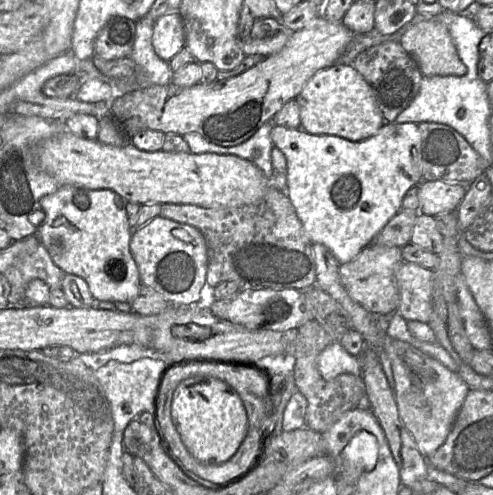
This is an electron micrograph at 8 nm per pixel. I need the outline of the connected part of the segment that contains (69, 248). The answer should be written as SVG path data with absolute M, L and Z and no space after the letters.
M63 185L50 195L41 198L40 206L45 213L45 221L37 234L52 261L65 274L81 277L87 283L96 302L131 303L142 287L138 267L130 252L132 225L126 213L127 201L109 189L91 190L76 185Z

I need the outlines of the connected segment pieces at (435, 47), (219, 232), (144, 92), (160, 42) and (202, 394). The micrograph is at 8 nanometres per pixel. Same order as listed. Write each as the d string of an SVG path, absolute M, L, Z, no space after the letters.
M430 19L410 24L400 42L423 76L463 76L467 72L448 28L440 21Z
M269 187L256 203L236 208L165 203L160 216L191 225L203 235L208 254L208 289L221 282L235 282L241 290L306 289L316 285L312 243L286 191L277 187Z
M321 15L303 29L293 31L279 52L240 75L188 87L169 83L116 94L110 114L129 139L147 129L181 136L197 132L214 144L235 146L249 139L286 102L295 99L316 72L339 62L354 36L342 21L329 21Z
M178 11L168 12L156 20L152 45L155 53L168 63L185 47L184 25Z
M209 376L190 377L177 386L171 417L187 450L205 464L221 464L229 460L248 432L247 413L238 393L224 381Z

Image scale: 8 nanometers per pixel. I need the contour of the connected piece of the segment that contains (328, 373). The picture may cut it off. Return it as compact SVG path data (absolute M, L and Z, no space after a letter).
M339 342L331 343L319 354L317 367L325 380L331 380L343 373L361 375L359 358L349 354Z

